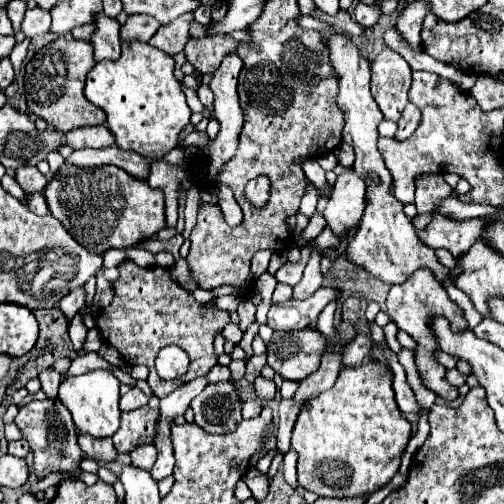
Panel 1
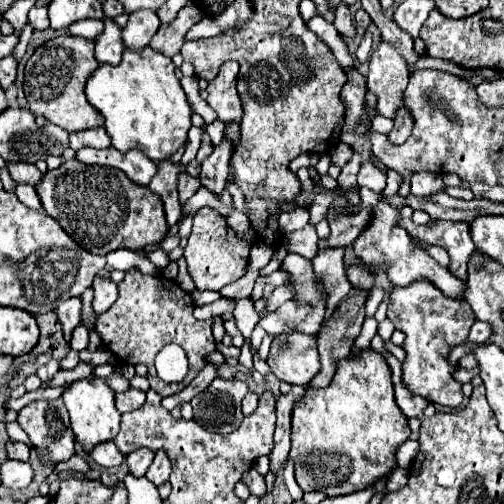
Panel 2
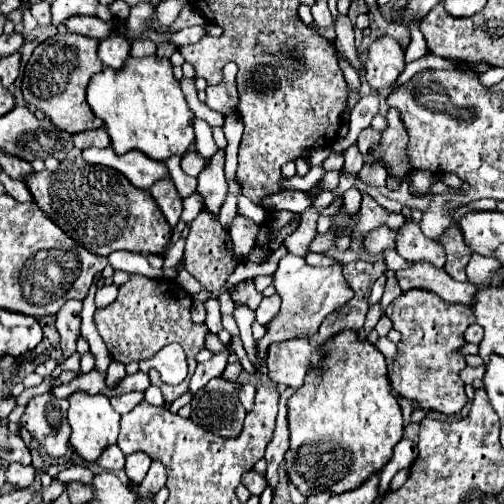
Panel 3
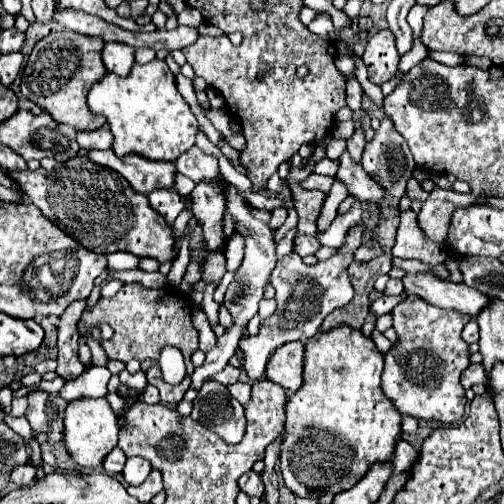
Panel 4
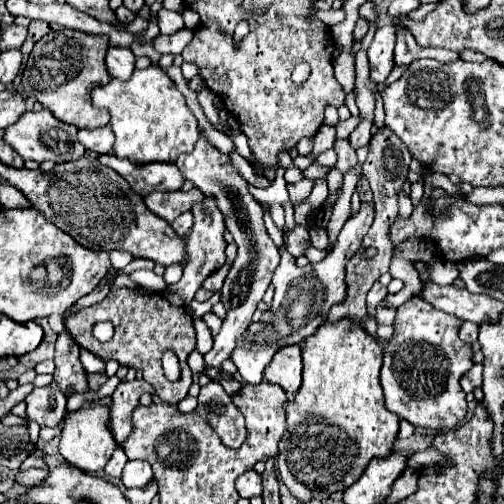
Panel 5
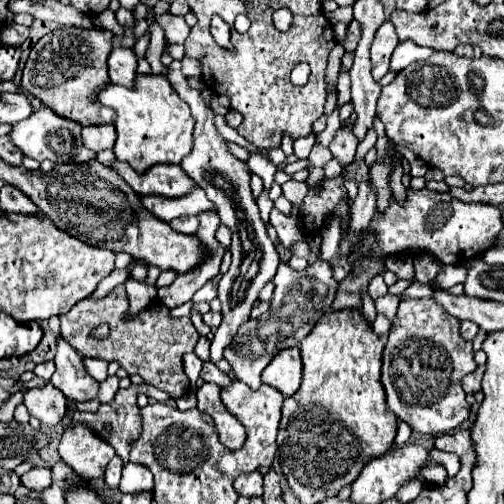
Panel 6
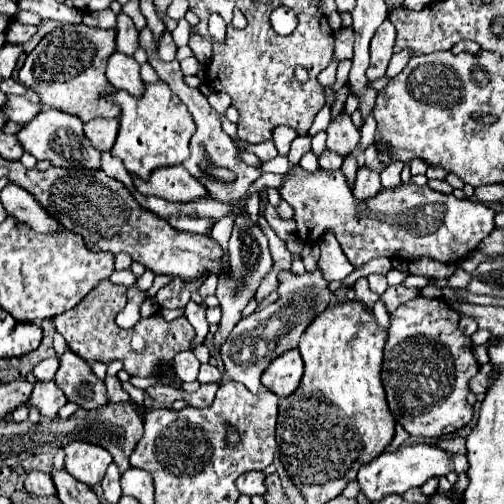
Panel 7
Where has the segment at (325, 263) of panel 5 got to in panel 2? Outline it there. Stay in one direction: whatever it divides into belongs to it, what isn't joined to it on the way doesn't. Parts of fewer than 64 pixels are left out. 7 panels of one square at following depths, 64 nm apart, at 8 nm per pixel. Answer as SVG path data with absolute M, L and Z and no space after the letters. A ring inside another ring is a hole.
M288 254L282 260L280 270L290 276L286 288L292 290L292 302L310 306L310 314L304 318L304 324L300 324L300 328L296 330L304 334L316 334L324 322L330 292L326 290L320 276L312 270L310 260L302 258L300 254Z

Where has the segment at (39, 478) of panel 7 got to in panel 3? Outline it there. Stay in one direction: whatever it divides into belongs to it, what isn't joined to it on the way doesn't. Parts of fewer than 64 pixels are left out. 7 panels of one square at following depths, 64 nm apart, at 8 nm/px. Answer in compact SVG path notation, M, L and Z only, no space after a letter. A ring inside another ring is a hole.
M10 464L6 470L6 482L14 488L28 488L36 476L36 470L32 466L22 464Z

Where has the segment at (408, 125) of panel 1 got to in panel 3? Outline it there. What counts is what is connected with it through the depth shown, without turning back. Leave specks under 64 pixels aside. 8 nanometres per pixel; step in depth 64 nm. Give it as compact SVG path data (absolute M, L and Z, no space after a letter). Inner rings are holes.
M390 108L386 114L386 122L388 122L388 126L382 132L380 144L376 148L370 148L364 162L368 162L368 164L384 162L388 176L396 176L400 182L404 182L406 176L412 172L412 166L408 164L408 156L406 156L408 134L404 130L398 110Z

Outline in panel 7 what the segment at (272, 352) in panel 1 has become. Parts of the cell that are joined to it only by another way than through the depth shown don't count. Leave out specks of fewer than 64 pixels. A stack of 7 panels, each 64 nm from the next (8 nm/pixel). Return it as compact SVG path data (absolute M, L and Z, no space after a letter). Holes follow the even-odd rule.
M298 350L278 356L262 374L262 384L276 396L290 396L302 378L302 356Z

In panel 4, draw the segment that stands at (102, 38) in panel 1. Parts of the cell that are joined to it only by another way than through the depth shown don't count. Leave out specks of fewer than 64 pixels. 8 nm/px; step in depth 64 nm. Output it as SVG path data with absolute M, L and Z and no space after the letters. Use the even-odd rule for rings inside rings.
M108 42L102 50L102 60L108 72L118 76L128 76L132 62L134 62L134 48L120 44L120 42Z

